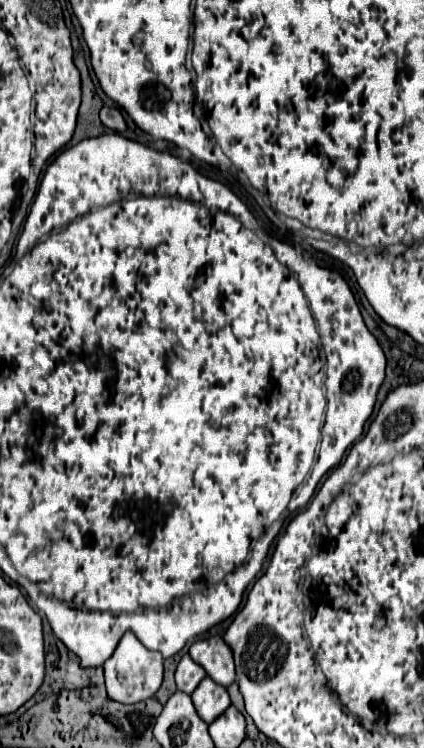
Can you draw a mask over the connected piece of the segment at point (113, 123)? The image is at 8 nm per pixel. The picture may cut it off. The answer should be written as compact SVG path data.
M103 106L101 108L101 122L103 122L103 126L111 128L113 132L123 132L125 130L125 118L123 118L119 108Z

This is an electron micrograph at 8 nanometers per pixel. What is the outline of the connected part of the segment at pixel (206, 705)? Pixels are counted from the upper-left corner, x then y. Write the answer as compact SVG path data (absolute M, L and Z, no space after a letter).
M209 676L201 680L201 684L191 694L191 698L193 698L193 704L199 712L199 716L207 724L211 724L217 716L221 716L225 712L225 708L231 704L227 688L213 682Z

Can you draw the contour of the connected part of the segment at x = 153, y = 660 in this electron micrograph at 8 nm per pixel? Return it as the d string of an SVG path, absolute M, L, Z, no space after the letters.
M125 632L113 656L103 664L103 668L105 668L105 686L109 698L123 704L135 704L155 696L155 692L163 682L163 656L159 652L147 650L133 632Z

